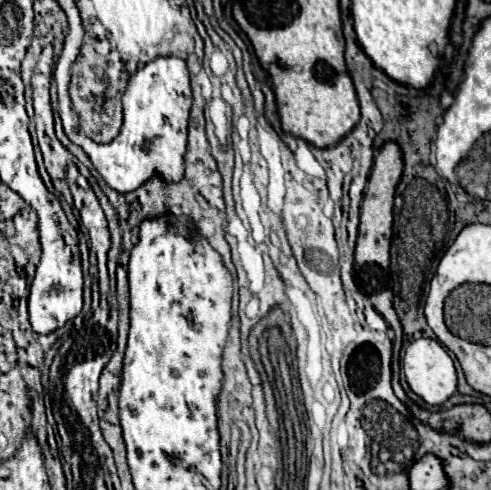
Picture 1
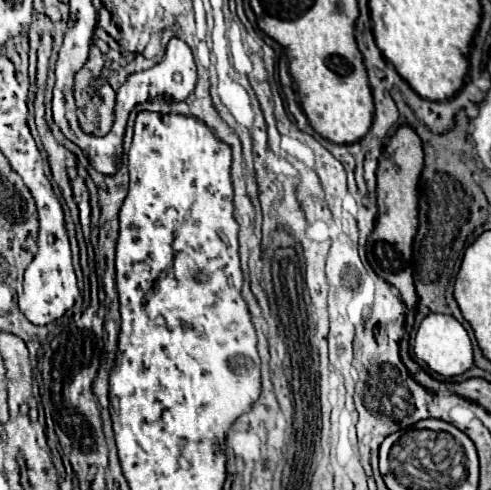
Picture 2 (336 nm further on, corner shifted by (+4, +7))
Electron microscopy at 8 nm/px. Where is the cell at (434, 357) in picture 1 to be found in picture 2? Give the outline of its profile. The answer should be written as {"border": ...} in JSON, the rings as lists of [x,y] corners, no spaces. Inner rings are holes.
{"border":[[[427,315],[417,329],[413,351],[415,351],[417,359],[425,361],[431,371],[435,371],[443,377],[463,375],[467,369],[473,367],[471,339],[469,339],[467,331],[463,329],[463,325],[457,319],[453,319],[451,315]]]}

